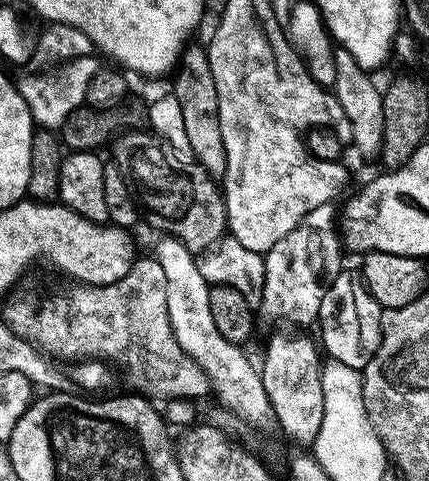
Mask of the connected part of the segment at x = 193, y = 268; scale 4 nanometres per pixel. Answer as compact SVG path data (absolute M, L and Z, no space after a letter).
M168 235L160 239L162 241L157 245L155 256L159 267L163 267L163 276L167 278L167 315L171 319L171 331L179 347L183 347L185 354L195 359L199 367L203 367L203 371L209 376L215 397L217 393L222 406L230 414L235 415L235 407L231 406L237 401L241 401L239 407L243 407L243 403L245 407L253 407L253 401L247 399L263 397L263 379L260 372L250 371L249 357L244 353L246 350L242 346L231 344L227 339L223 339L223 335L219 335L211 319L210 284L203 279L198 258L190 249L183 247L179 239Z

